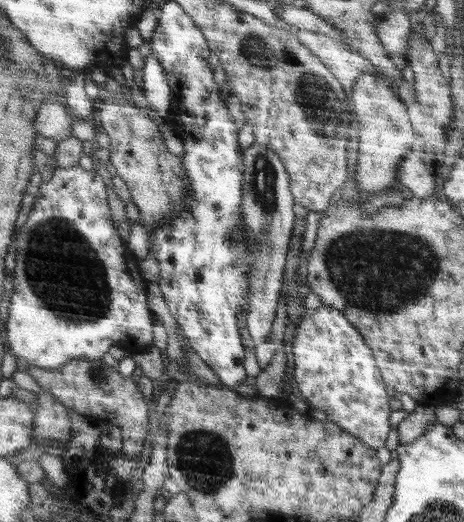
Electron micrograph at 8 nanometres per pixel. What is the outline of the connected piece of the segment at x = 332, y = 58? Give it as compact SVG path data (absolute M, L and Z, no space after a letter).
M300 31L296 34L296 38L316 57L323 59L324 64L332 69L332 74L344 87L351 89L354 81L362 73L370 73L375 77L382 76L369 60L324 34Z

